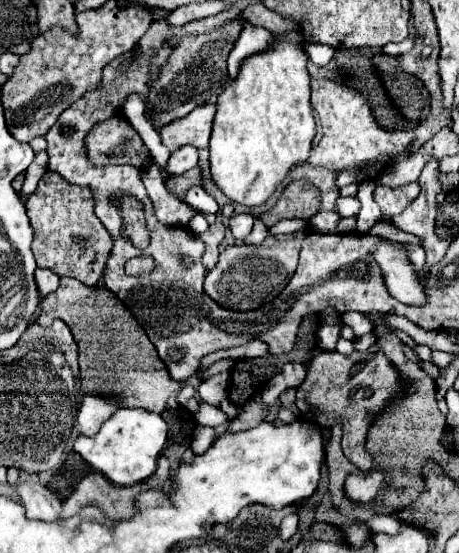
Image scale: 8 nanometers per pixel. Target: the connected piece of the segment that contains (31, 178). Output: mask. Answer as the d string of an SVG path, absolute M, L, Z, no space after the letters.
M42 150L42 152L36 154L34 162L26 170L26 180L24 180L24 186L22 186L24 194L30 194L30 192L36 190L36 184L42 178L42 174L46 172L46 166L48 166L48 152Z

